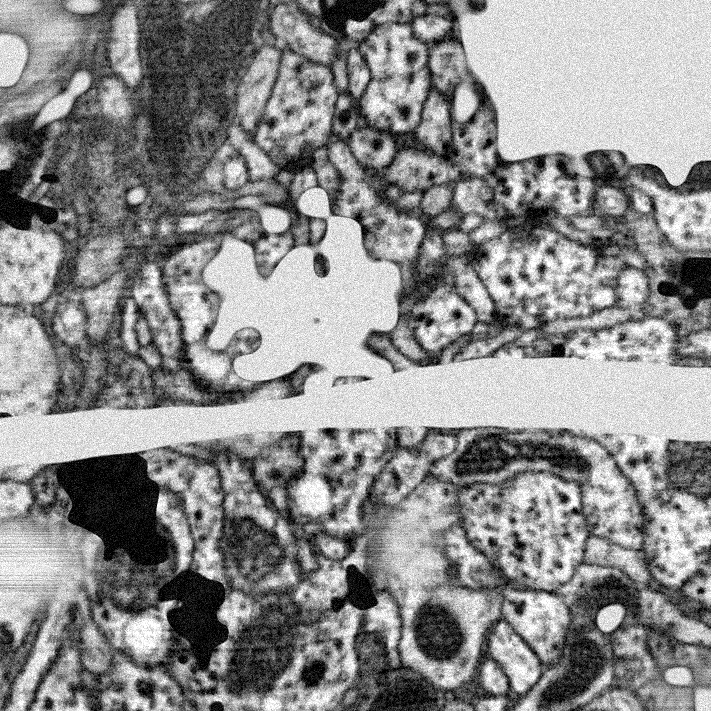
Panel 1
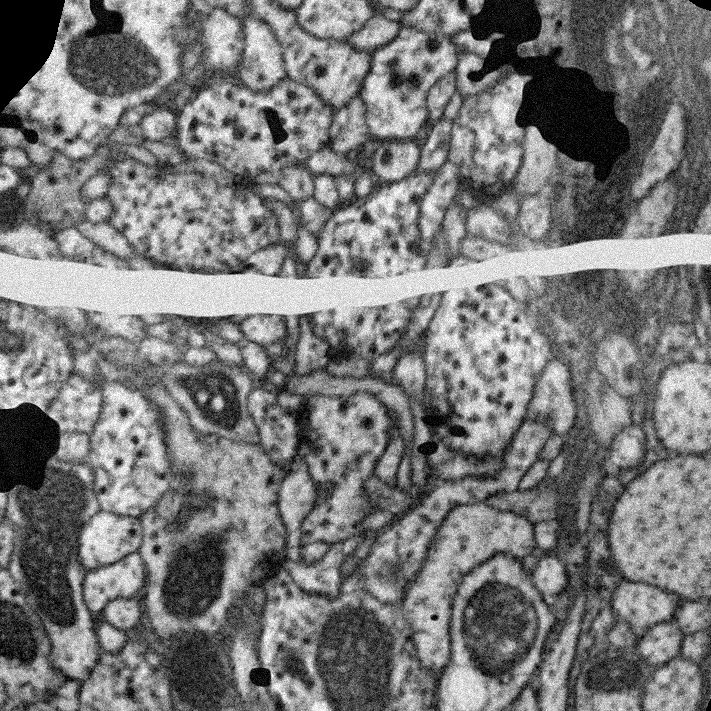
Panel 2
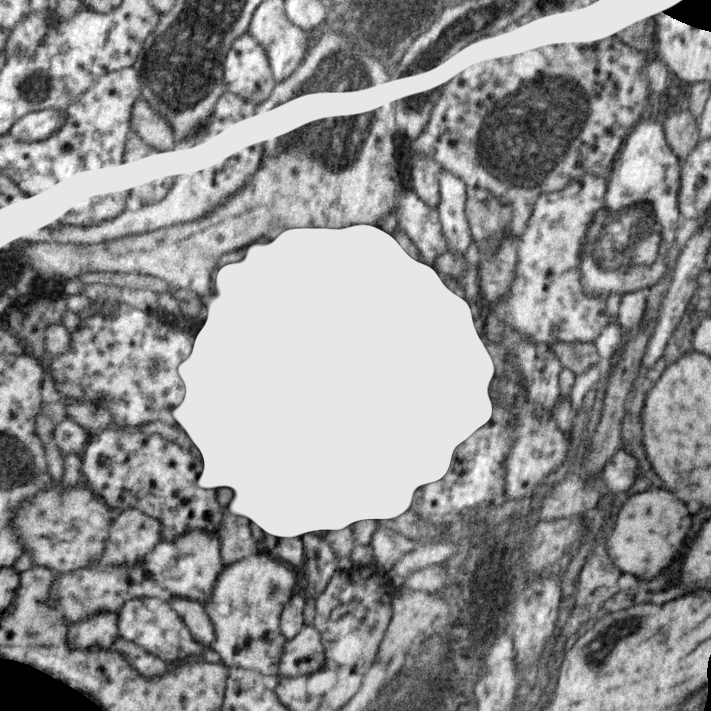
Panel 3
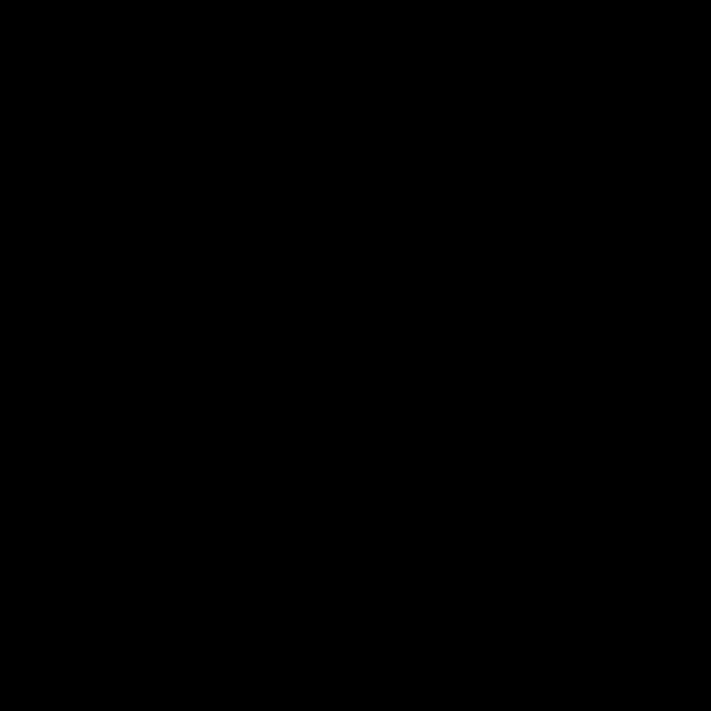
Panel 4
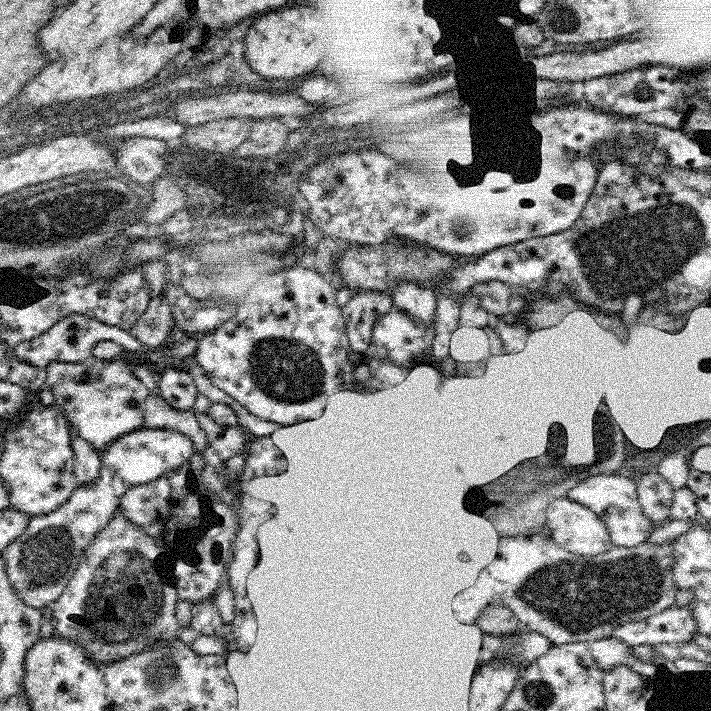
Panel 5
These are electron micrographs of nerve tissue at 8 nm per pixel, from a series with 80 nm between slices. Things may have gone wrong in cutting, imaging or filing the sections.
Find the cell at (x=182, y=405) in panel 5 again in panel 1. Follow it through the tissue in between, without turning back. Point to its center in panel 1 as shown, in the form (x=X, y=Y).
(x=374, y=150)

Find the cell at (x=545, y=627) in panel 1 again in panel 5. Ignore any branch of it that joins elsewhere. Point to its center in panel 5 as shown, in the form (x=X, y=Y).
(x=575, y=528)

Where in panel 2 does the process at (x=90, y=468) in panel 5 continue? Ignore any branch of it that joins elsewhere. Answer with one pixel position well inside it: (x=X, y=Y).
(x=379, y=32)

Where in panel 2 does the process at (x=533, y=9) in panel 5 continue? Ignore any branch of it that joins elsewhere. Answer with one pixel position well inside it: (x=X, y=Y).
(x=657, y=646)

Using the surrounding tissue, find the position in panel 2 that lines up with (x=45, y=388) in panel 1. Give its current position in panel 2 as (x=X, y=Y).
(x=628, y=527)

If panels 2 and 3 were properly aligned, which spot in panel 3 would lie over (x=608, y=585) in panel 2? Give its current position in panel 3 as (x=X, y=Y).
(x=689, y=339)

